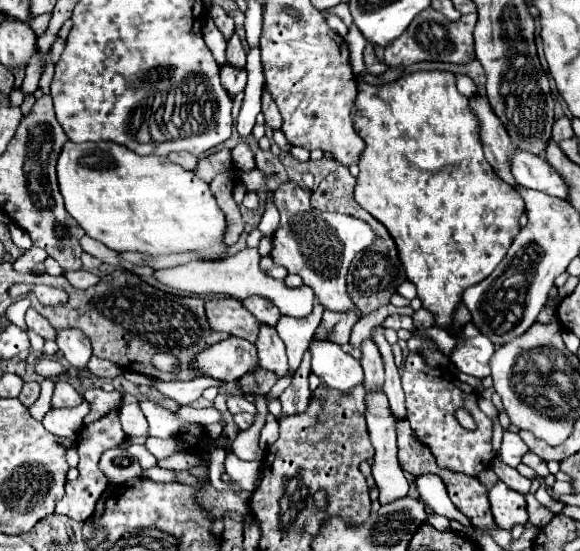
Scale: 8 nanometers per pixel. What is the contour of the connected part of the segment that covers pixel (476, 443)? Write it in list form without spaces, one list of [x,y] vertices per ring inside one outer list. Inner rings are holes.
[[[410,353],[404,361],[402,387],[406,393],[406,411],[410,427],[416,431],[418,439],[432,449],[438,465],[466,475],[478,475],[490,465],[492,421],[480,411],[478,393],[470,385],[456,381],[446,371],[442,371],[442,367],[426,365],[418,353]],[[462,407],[472,407],[472,417],[476,421],[474,431],[458,423],[456,411]]]

